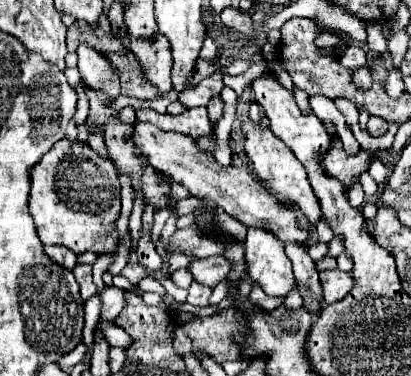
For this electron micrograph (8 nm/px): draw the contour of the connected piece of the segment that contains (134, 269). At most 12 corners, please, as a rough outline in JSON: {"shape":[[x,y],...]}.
{"shape":[[128,264],[122,270],[132,284],[150,276],[142,264]]}

